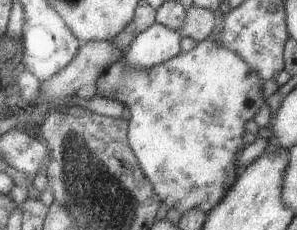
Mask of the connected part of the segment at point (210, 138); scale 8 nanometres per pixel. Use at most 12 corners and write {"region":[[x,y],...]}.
{"region":[[210,39],[95,96],[159,202],[204,214],[235,181],[263,80]]}

